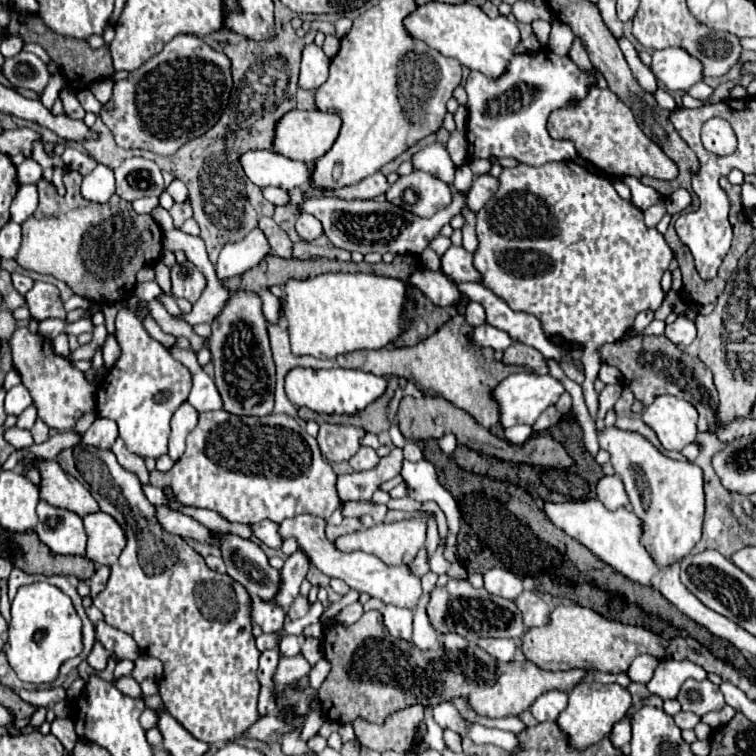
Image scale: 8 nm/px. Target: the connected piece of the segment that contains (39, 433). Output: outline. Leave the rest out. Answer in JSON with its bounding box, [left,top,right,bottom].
[30,420,48,444]

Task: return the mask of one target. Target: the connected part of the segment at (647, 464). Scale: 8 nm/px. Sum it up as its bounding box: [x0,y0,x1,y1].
[596,420,704,568]

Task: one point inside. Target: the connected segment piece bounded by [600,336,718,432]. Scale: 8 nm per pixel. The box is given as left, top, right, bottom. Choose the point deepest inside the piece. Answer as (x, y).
(652, 366)

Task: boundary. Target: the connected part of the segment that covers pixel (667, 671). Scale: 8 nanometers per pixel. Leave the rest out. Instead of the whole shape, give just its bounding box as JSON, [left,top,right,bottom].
[648,660,706,700]

